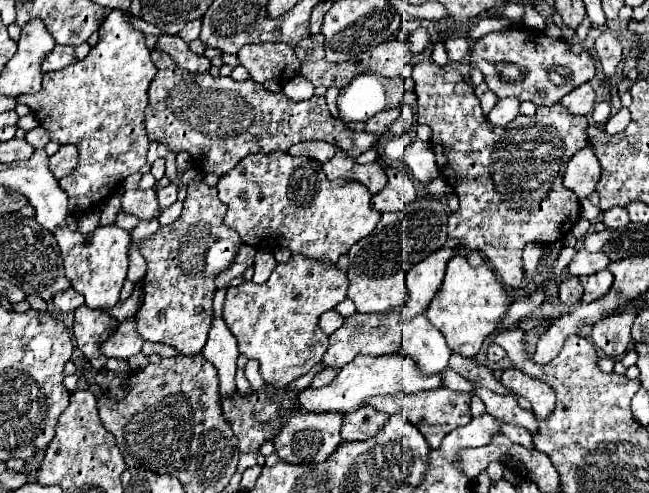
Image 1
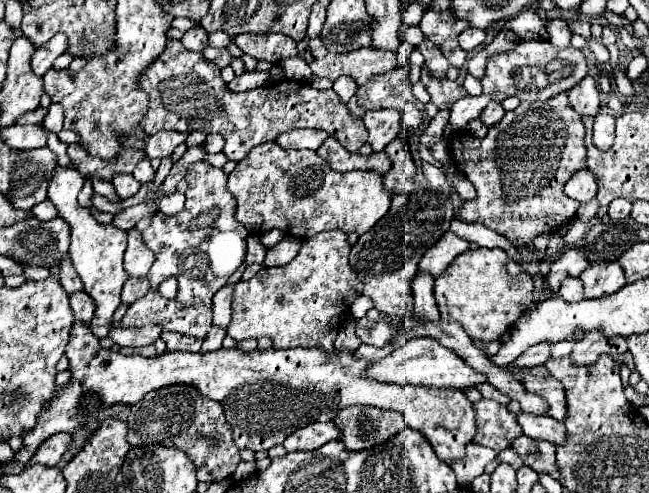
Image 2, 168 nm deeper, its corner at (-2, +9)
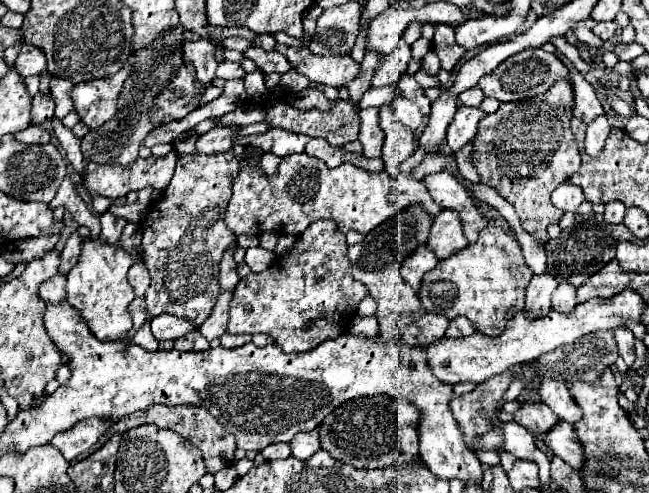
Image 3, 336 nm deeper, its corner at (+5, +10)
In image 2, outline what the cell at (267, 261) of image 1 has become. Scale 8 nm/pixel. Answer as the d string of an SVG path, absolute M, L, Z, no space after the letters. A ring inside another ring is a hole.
M284 237L276 247L268 249L266 251L266 257L264 257L264 265L266 267L276 267L276 265L286 265L290 259L294 259L294 255L298 253L298 247L300 247L300 239L294 239L294 237Z

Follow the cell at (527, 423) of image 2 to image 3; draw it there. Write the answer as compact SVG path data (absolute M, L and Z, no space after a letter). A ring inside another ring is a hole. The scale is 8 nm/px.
M559 422L551 434L547 434L547 446L551 446L553 454L565 460L569 466L573 466L577 472L585 468L585 458L583 458L583 444L575 434L573 424L569 422Z

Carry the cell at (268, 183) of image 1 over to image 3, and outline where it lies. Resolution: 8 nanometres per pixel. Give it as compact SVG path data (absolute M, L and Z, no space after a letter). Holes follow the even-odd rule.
M417 148L414 154L400 166L400 174L397 178L391 178L385 170L379 174L371 174L367 170L359 170L357 166L351 164L343 164L339 168L327 168L327 164L319 158L307 156L303 154L291 154L287 158L283 158L279 172L275 176L263 176L255 170L255 166L245 164L243 170L239 172L239 176L233 182L233 196L229 200L227 206L227 214L225 214L225 222L231 228L233 234L255 234L255 228L259 232L277 232L277 234L293 234L297 236L299 232L303 232L311 222L319 220L319 218L329 218L335 220L345 232L355 230L355 232L371 232L375 226L379 226L381 222L385 222L387 218L393 218L395 214L399 214L403 208L409 206L417 206L421 204L431 216L437 216L439 212L443 212L443 208L435 206L433 198L429 196L425 184L421 180L415 180L411 175L412 171L419 166L424 159L424 154Z

